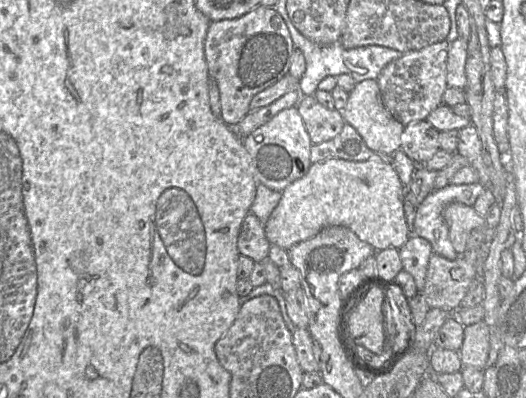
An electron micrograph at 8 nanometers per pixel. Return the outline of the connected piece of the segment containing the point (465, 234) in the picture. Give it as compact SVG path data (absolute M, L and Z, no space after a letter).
M452 202L444 207L442 216L449 228L450 241L458 255L467 251L467 240L473 229L482 229L485 234L486 219L479 215L473 206Z

